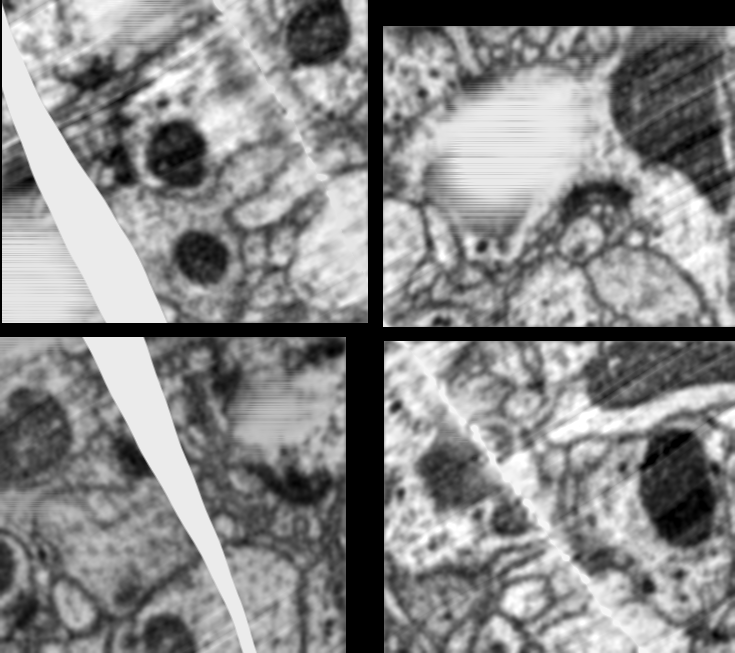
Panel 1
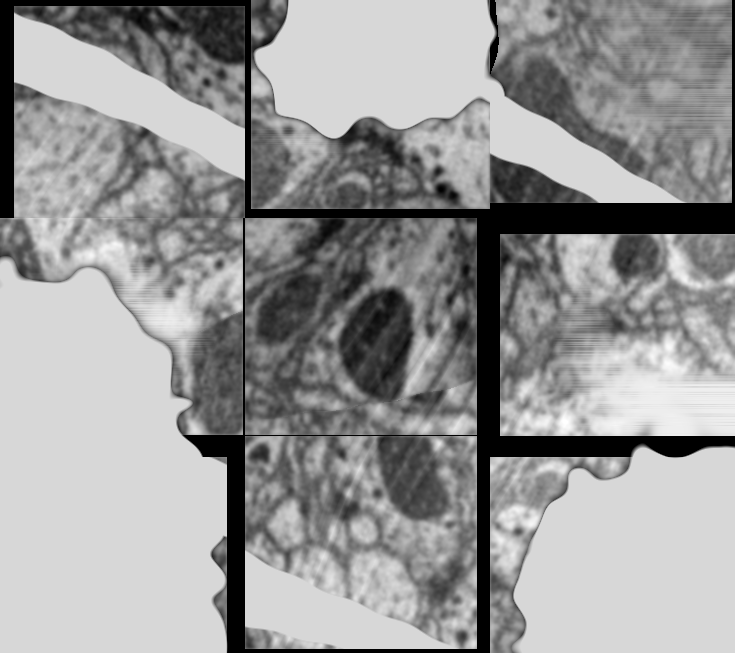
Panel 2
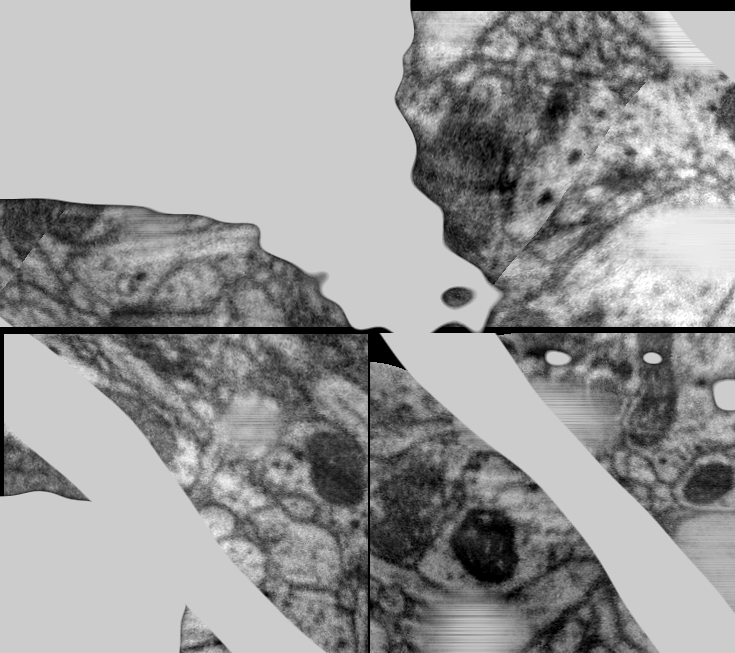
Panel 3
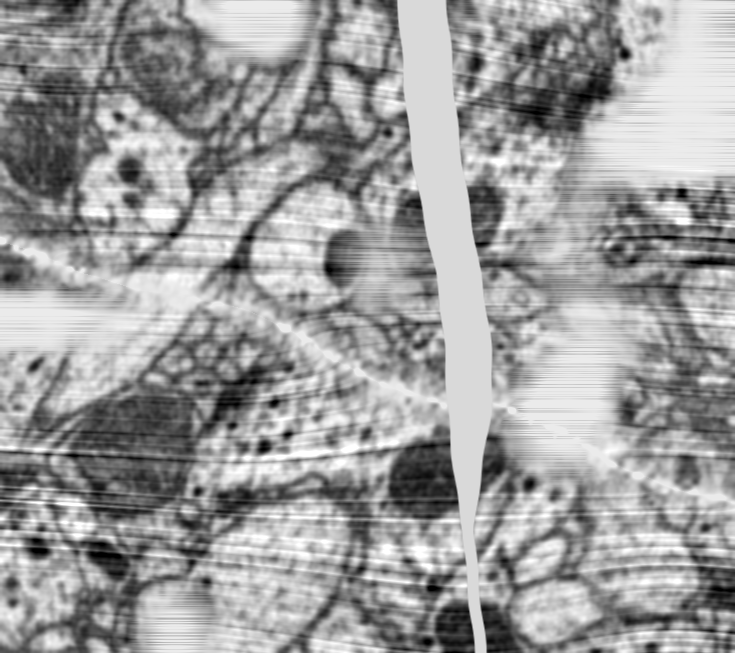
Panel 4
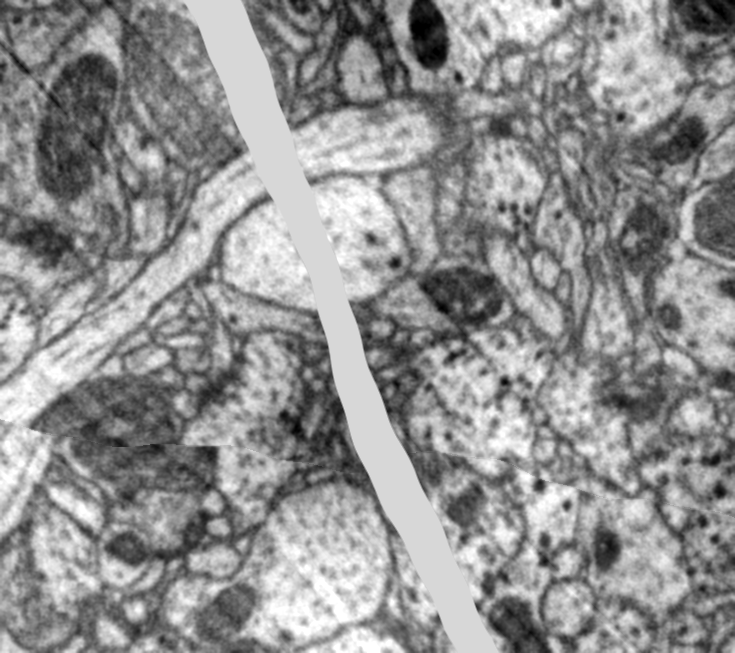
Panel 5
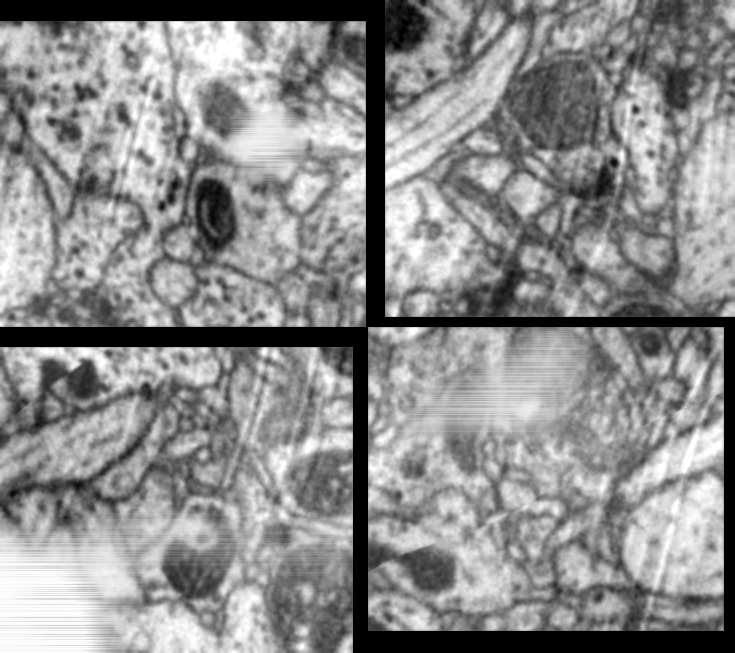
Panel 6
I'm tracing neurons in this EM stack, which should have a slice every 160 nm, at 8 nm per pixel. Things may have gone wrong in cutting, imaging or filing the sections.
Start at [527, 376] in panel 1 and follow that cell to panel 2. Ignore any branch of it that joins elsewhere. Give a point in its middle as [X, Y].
[698, 323]

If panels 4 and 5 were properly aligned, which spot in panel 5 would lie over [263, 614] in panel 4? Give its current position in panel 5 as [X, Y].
[310, 599]

